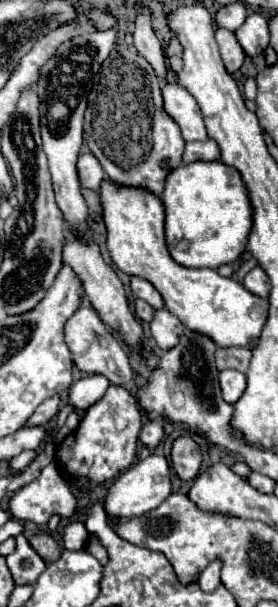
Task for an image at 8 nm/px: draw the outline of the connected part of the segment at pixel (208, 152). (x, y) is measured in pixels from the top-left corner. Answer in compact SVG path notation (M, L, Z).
M215 140L205 142L187 142L183 152L183 162L197 162L197 160L219 160L219 148Z

